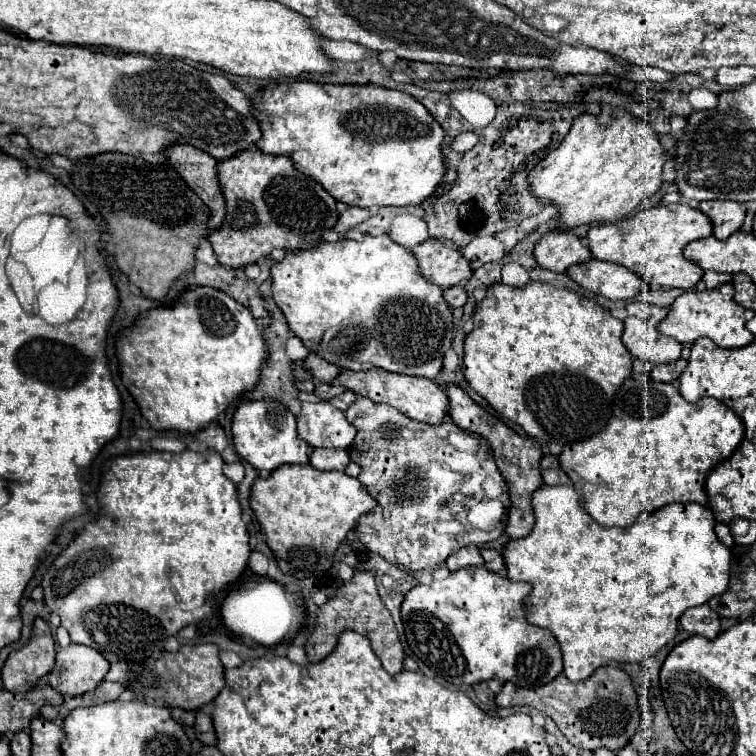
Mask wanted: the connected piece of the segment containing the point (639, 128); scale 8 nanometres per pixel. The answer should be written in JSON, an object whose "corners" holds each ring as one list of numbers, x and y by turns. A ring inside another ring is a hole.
{"corners":[[609,104,601,106,601,114,581,114,573,120,573,126,565,140,559,144,557,150,549,152,545,160,541,160,529,174,529,186,537,198,543,202,555,202,561,206,559,220,563,228,573,228,579,224,591,224,591,222,615,222,625,218,629,212,633,212,645,198,655,194,663,180,663,164,667,160,667,154,651,128,649,122,631,116,629,112,621,108,613,108]]}

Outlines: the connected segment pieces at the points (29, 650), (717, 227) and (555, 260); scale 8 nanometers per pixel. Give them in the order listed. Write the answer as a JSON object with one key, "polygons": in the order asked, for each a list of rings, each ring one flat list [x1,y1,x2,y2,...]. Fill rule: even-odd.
{"polygons":[[[35,618,29,642,7,656,1,680,9,692,29,690,55,666,55,642,43,618]],[[707,200,697,206,703,214,707,214,713,222,713,236,719,240,735,234,745,220,745,204,731,200]],[[549,230,537,242,535,258,539,266,551,272,567,272,569,266,587,262,591,252,571,230]]]}

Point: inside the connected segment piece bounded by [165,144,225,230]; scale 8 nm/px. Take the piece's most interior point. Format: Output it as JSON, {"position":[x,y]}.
{"position":[197,168]}

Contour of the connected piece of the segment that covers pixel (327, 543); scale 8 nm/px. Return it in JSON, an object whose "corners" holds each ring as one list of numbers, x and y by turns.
{"corners":[[311,464,283,466,267,478,259,476,251,486,249,502,281,572,295,578,327,572,347,532,355,528,361,514,371,512,375,506,375,500,357,478,345,472,321,472]]}

